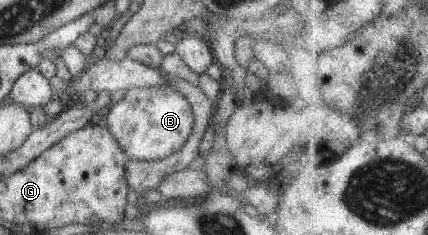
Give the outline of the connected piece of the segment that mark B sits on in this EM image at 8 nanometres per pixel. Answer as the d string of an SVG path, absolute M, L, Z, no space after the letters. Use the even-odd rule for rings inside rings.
M168 84L156 88L129 88L124 97L105 112L105 126L124 151L127 160L154 162L168 158L190 138L194 122L187 98Z

